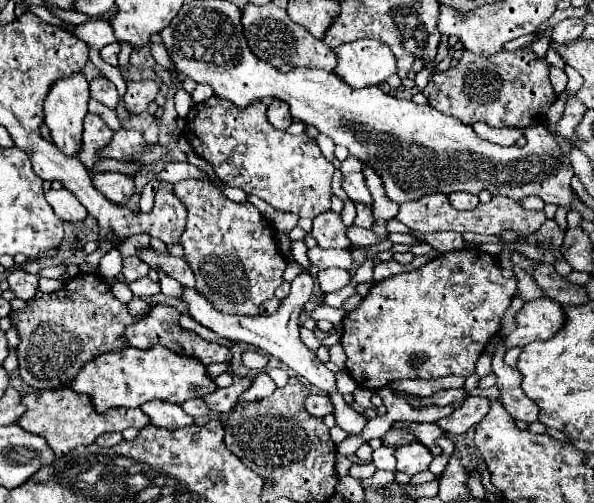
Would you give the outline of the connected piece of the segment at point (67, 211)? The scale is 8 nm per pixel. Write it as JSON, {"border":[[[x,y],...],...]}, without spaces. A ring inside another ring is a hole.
{"border":[[[66,188],[62,190],[48,190],[46,192],[48,204],[54,208],[54,212],[64,220],[64,222],[82,222],[88,216],[88,210],[80,204],[80,200]]]}

